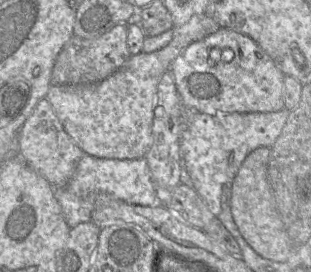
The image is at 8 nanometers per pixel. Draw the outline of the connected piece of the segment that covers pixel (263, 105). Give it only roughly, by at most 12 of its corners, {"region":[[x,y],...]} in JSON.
{"region":[[220,28],[170,71],[189,110],[285,108],[285,75],[252,38]]}

